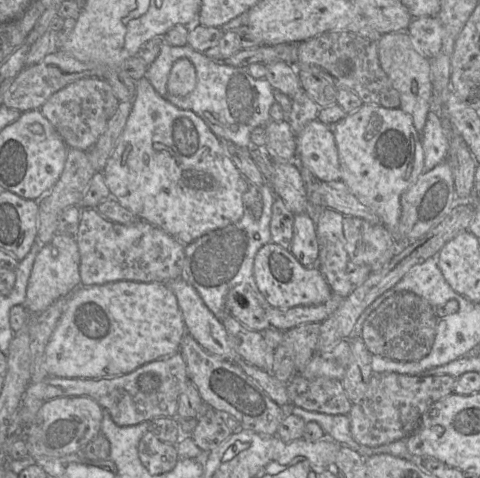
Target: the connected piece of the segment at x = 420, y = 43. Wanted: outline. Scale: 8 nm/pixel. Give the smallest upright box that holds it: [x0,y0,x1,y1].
[407,16,443,58]

